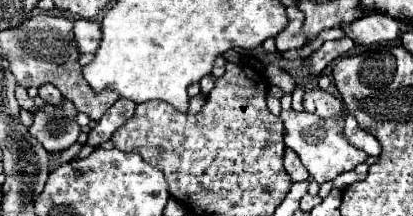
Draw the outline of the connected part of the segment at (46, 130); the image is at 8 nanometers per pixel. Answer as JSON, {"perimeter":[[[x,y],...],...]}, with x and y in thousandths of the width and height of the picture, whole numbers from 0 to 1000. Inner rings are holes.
{"perimeter":[[[150,458],[145,486],[107,477],[107,495],[87,495],[77,532],[82,569],[68,606],[116,708],[155,699],[184,662],[194,625],[194,579],[184,569],[189,514],[165,458]]]}

